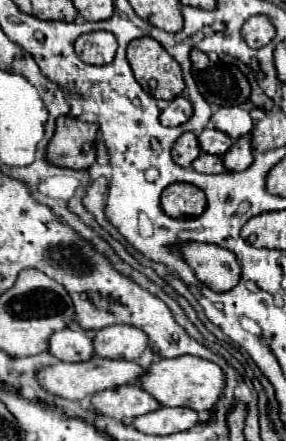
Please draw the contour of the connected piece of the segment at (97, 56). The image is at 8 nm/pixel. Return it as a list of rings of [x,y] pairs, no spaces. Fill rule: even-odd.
[[[90,32],[90,34],[82,34],[76,42],[74,42],[74,50],[78,54],[78,58],[86,64],[110,64],[114,54],[116,54],[118,42],[114,38],[114,34],[110,32]]]

